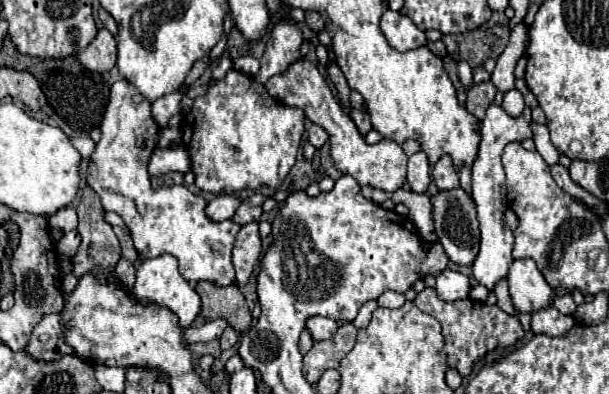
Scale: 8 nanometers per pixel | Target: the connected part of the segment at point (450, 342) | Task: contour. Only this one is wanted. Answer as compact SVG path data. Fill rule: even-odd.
M425 287L417 299L415 299L415 305L433 315L441 327L443 327L443 337L445 337L445 353L447 353L447 365L451 369L457 369L461 377L469 375L471 373L471 367L473 363L483 357L487 351L493 351L497 347L509 347L513 345L517 339L521 339L525 333L521 329L521 323L517 317L511 317L507 315L505 311L501 311L497 305L487 305L487 303L481 303L481 301L473 301L473 299L467 299L467 301L453 301L453 303L445 303L437 297L437 291L435 289L429 289Z

